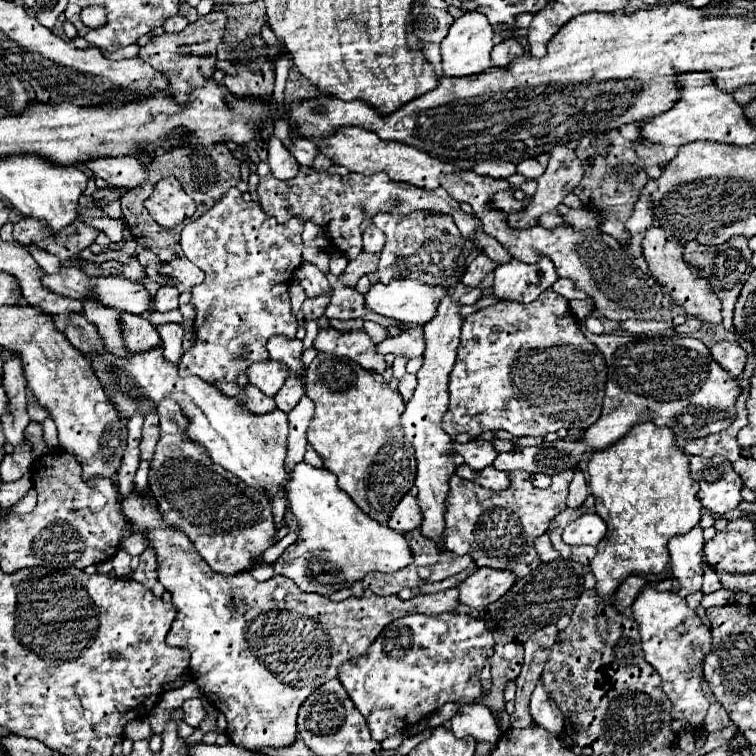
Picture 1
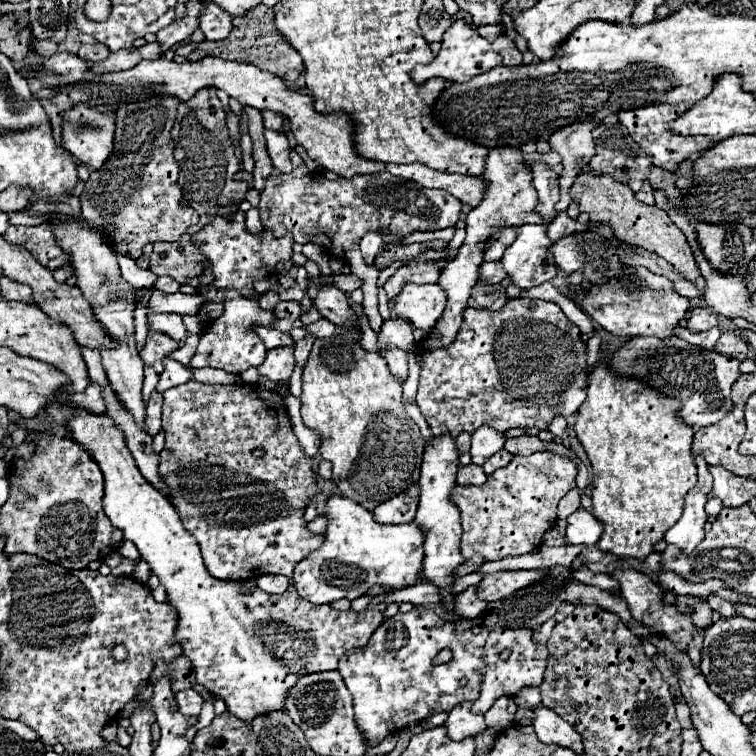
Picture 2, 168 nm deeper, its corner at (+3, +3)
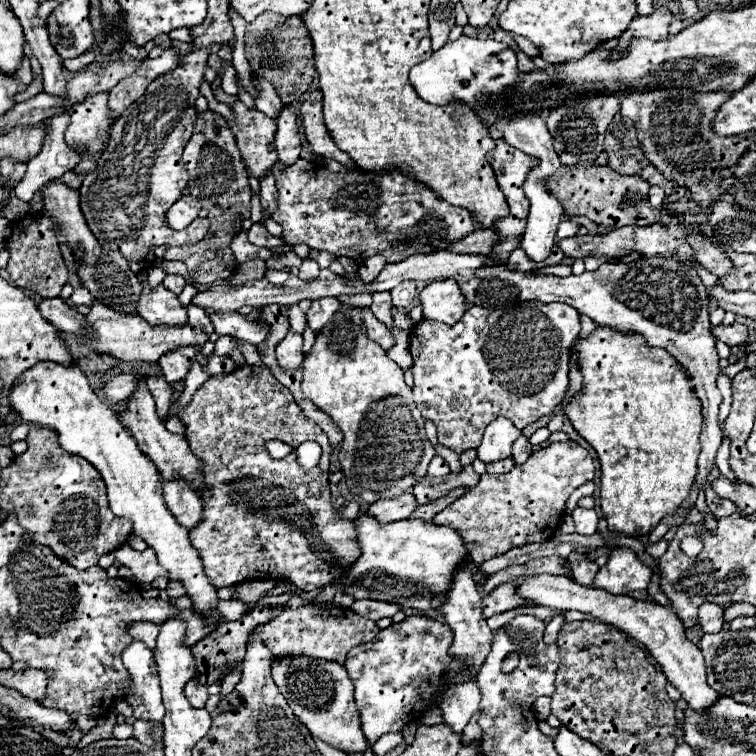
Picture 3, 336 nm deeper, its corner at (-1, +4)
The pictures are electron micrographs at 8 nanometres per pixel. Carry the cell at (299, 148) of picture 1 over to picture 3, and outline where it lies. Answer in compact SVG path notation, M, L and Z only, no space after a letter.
M256 78L256 86L258 86L258 92L260 92L260 96L254 100L254 102L256 102L256 108L258 108L260 112L264 112L266 116L276 118L276 116L280 114L280 110L284 108L284 104L282 104L282 100L278 98L274 86L268 84L268 82L262 80L262 78Z

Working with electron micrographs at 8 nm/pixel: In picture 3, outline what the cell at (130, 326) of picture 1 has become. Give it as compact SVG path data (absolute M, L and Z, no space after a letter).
M176 348L172 352L168 352L168 356L162 356L158 360L162 374L166 378L168 384L176 384L180 380L184 380L190 364L194 362L194 348Z

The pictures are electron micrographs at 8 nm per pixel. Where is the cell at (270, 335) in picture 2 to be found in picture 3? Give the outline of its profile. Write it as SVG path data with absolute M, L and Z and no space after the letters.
M206 312L214 324L214 330L224 336L236 336L238 340L244 340L252 346L262 344L268 338L268 324L260 322L260 320L248 320L244 314L240 312Z

